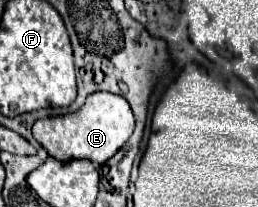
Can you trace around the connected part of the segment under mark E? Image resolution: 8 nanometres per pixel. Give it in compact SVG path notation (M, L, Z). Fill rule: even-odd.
M97 91L97 93L91 93L87 97L85 105L81 109L77 109L75 113L35 121L33 137L55 159L61 159L61 161L89 159L93 163L103 165L125 145L125 141L133 133L133 127L135 127L135 115L133 115L127 99L123 99L121 95L115 95L115 93Z

